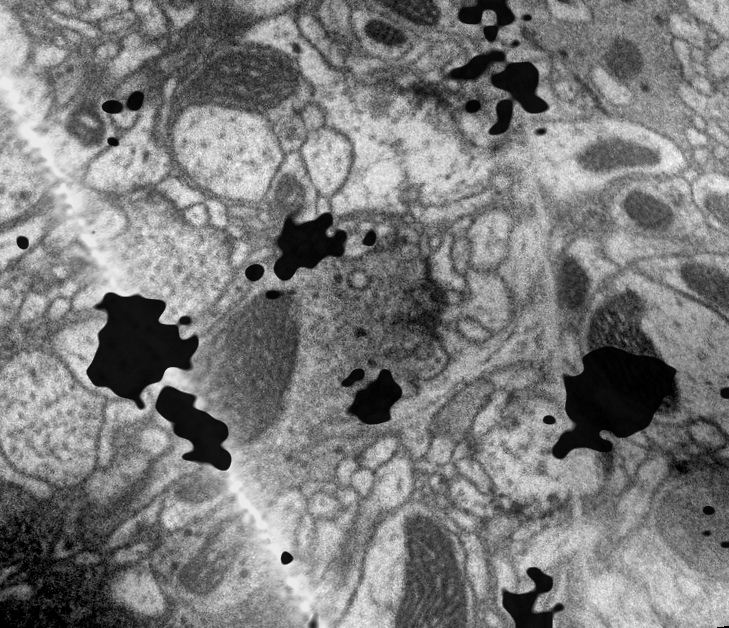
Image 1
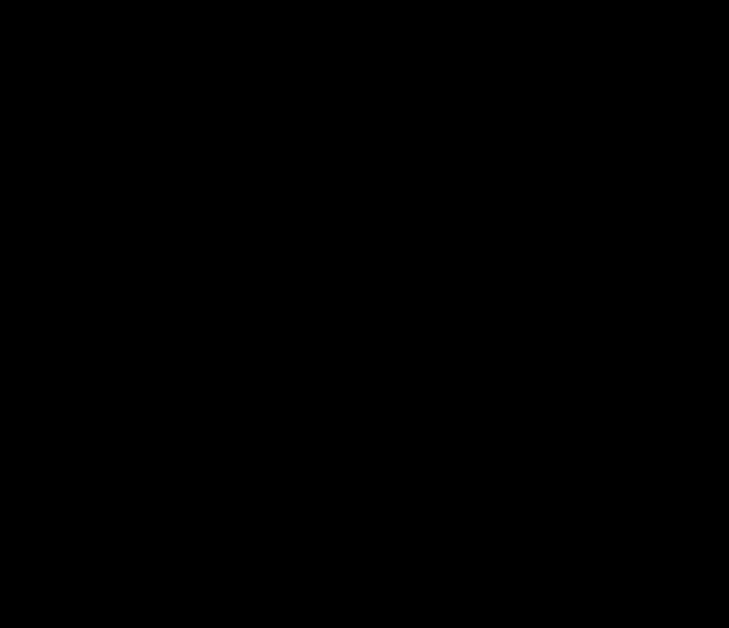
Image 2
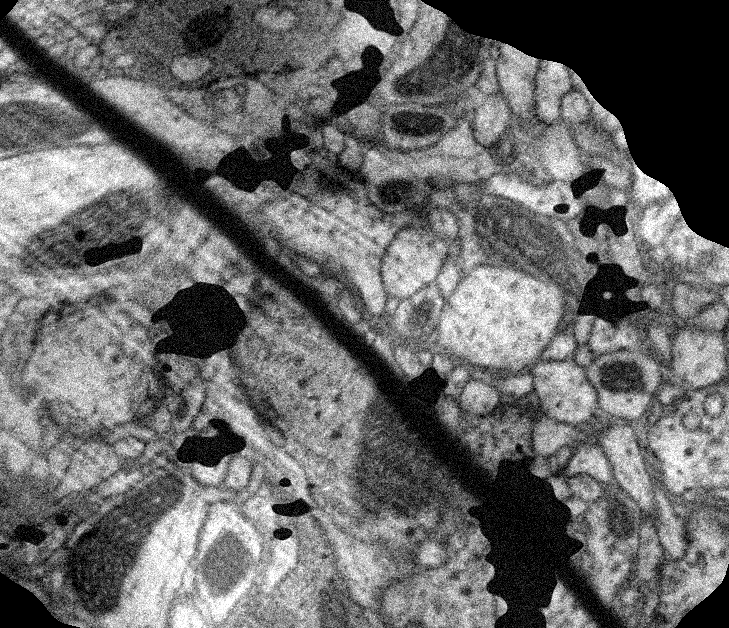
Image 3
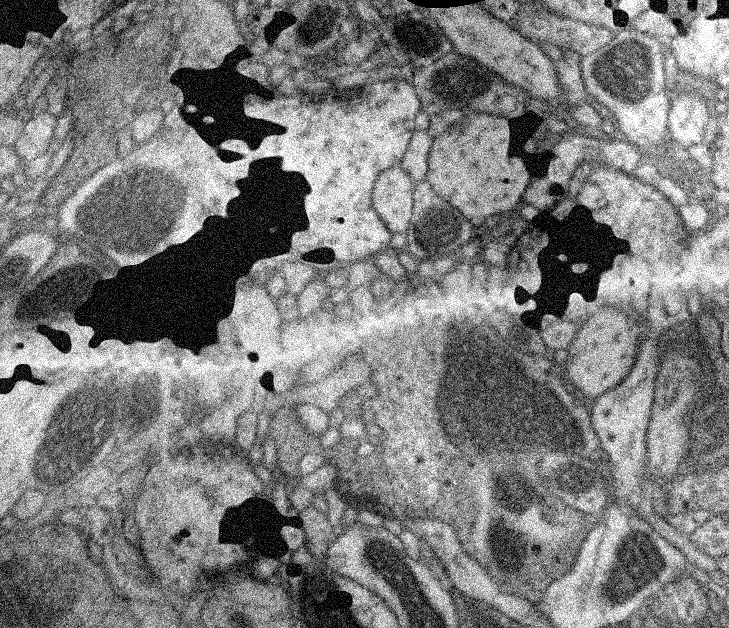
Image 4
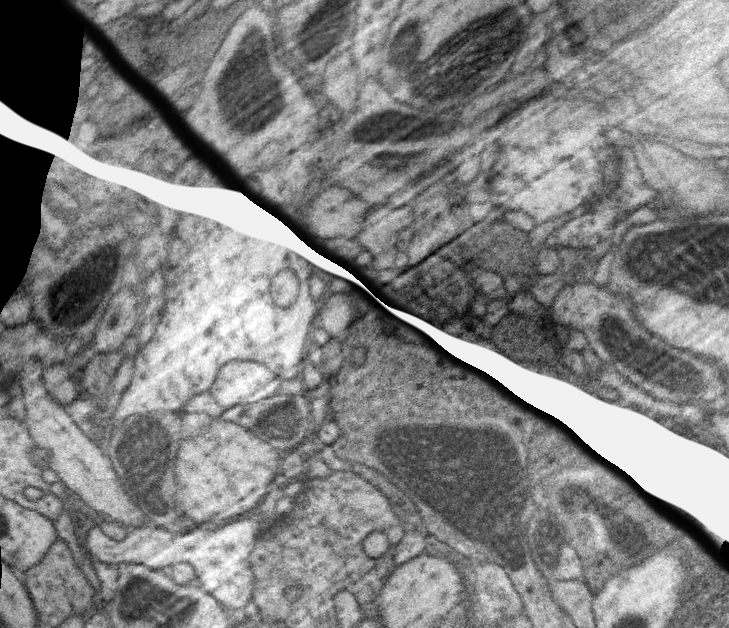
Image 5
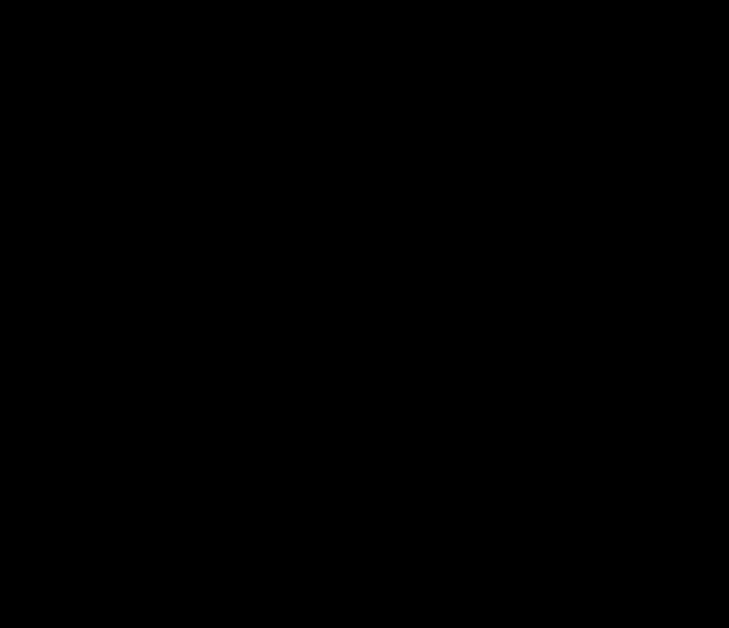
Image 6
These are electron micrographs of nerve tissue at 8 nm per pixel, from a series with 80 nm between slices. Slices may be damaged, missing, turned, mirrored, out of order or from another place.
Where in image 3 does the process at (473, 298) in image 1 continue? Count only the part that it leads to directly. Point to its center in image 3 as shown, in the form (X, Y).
(219, 250)

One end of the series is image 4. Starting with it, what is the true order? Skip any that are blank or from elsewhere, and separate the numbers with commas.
4, 5, 1, 3

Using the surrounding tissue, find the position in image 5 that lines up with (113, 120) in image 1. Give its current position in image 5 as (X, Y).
(183, 583)

